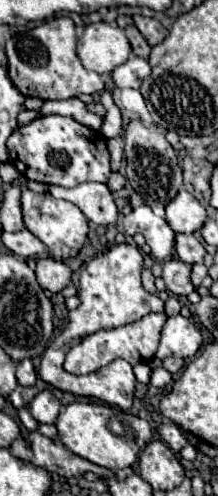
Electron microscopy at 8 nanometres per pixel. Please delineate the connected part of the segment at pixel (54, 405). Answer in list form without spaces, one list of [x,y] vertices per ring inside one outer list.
[[[51,390],[39,392],[29,404],[29,412],[39,424],[55,424],[59,408],[61,408],[61,402],[55,398]]]

